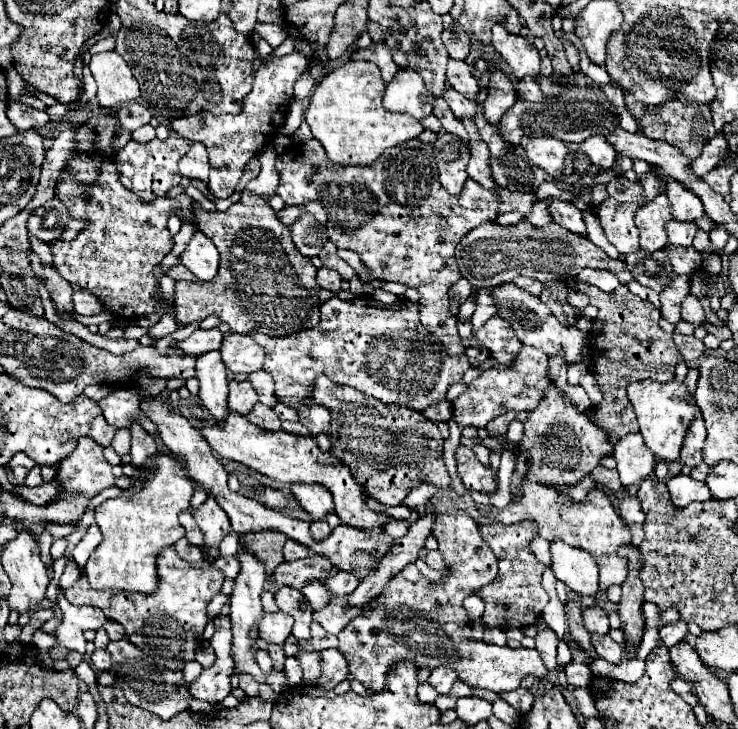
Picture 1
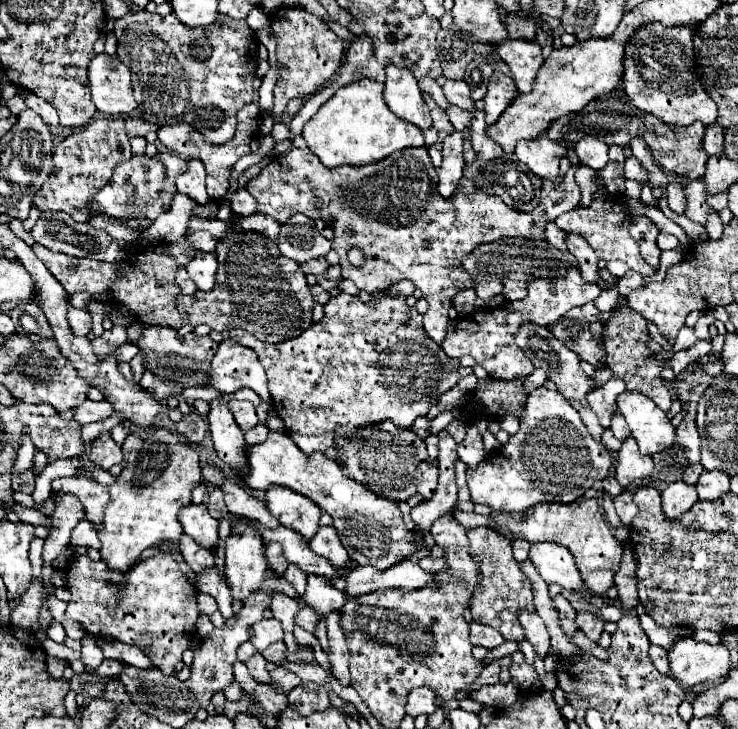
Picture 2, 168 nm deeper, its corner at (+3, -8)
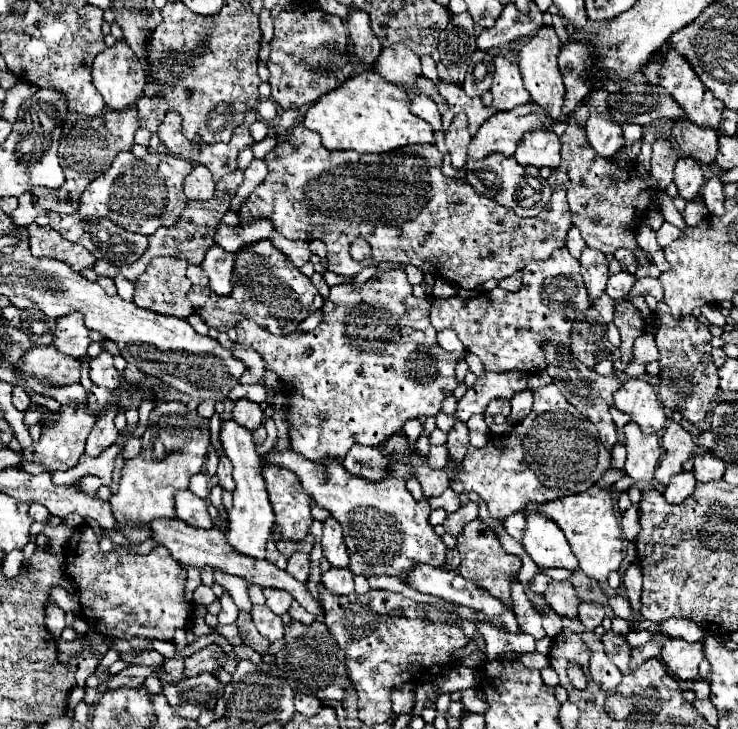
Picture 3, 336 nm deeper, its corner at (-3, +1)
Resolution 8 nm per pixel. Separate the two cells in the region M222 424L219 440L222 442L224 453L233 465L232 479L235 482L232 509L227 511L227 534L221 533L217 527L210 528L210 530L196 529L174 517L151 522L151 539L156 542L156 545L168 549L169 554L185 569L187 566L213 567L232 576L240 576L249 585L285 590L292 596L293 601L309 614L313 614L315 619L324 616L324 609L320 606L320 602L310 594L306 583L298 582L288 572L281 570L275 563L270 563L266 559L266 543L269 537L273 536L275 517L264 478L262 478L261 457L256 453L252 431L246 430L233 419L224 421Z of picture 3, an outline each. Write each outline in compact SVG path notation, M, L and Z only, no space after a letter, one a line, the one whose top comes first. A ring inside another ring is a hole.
M233 419L222 422L220 441L224 453L233 465L232 479L235 482L233 490L234 501L232 509L228 510L228 532L225 534L228 545L236 552L256 559L266 559L266 543L273 536L274 514L262 478L260 463L261 457L256 453L252 431L246 430Z
M174 517L157 519L151 522L151 532L151 539L156 542L155 544L168 549L169 554L185 569L187 566L213 567L232 576L240 576L249 585L285 590L292 596L293 601L297 602L309 614L313 614L315 619L324 616L324 609L320 606L320 602L310 594L306 583L298 582L288 572L278 568L275 563L268 562L267 559L256 559L236 552L232 546L228 545L228 539L226 539L225 534L221 533L217 527L210 528L210 530L196 529L196 527L189 526L189 524L181 522L181 520Z

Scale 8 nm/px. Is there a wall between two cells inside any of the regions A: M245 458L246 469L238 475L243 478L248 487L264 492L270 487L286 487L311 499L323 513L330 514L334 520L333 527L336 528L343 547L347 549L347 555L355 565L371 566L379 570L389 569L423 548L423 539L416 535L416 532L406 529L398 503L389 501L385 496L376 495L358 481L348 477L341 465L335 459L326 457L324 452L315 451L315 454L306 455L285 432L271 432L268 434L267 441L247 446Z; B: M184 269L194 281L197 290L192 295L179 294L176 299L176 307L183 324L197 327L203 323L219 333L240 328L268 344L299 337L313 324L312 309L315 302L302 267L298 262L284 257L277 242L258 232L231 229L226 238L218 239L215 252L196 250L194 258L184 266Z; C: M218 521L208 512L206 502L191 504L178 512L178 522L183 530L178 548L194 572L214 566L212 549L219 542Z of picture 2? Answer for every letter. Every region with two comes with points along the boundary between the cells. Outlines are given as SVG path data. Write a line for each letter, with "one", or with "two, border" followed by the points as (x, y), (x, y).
A: one
B: two, border (215, 252), (217, 267), (214, 275), (214, 285), (210, 290), (197, 290)
C: two, border (183, 533), (185, 532), (199, 545), (211, 550)

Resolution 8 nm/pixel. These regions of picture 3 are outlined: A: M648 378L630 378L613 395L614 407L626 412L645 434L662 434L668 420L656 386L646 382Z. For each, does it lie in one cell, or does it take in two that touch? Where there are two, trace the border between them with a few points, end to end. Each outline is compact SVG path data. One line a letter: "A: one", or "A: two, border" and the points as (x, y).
A: one

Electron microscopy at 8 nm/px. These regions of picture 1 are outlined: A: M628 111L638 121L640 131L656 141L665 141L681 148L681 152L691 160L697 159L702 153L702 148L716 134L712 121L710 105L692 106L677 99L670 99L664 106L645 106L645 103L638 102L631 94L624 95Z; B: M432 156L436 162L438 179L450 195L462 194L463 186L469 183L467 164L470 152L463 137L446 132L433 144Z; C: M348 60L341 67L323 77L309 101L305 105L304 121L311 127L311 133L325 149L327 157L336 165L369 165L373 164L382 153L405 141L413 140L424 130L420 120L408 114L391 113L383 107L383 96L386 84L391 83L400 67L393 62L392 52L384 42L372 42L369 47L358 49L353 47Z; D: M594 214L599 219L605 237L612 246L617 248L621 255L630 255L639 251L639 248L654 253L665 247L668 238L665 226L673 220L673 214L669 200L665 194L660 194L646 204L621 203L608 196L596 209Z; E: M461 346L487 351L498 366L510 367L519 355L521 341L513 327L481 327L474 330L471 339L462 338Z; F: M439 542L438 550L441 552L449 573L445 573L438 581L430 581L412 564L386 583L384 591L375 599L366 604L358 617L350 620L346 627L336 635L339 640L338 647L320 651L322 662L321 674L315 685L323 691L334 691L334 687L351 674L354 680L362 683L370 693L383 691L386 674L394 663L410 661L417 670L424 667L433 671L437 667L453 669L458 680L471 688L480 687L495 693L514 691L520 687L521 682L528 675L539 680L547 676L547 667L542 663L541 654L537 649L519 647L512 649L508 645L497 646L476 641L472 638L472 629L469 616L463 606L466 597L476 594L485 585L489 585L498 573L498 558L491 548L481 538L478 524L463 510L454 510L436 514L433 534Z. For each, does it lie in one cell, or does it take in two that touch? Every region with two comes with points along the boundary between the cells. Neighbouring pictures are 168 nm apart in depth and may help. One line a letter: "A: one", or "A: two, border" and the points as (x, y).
A: one
B: one
C: two, border (348, 60), (362, 59), (372, 62), (380, 71), (381, 77), (386, 83)
D: two, border (641, 204), (633, 212), (633, 221), (639, 232), (640, 247)
E: one
F: two, border (336, 648), (344, 657), (349, 673)

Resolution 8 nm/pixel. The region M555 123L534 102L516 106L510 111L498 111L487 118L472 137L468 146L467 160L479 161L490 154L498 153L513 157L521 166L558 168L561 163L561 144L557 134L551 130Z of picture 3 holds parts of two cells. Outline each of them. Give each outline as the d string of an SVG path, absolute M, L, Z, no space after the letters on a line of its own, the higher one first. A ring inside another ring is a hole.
M527 102L527 104L516 106L516 108L510 111L498 111L493 116L490 116L490 118L487 118L472 137L472 141L468 146L467 160L479 161L494 153L513 157L517 144L520 142L520 137L523 137L524 133L539 127L552 129L555 123L556 122L552 121L552 118L534 102Z
M545 127L527 131L520 137L513 158L521 166L558 168L561 163L561 144L554 131Z

